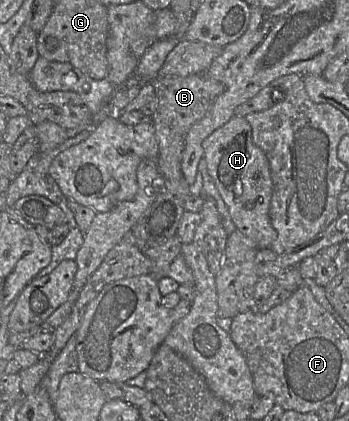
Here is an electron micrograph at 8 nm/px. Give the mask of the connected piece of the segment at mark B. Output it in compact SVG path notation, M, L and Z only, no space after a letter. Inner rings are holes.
M197 73L186 77L166 76L156 78L153 82L156 85L158 104L151 117L159 146L157 166L164 179L164 186L151 206L130 229L141 251L146 247L162 244L177 234L185 211L183 203L191 194L190 185L181 169L186 137L190 128L207 114L217 97L225 90L223 83L210 78L206 73Z

